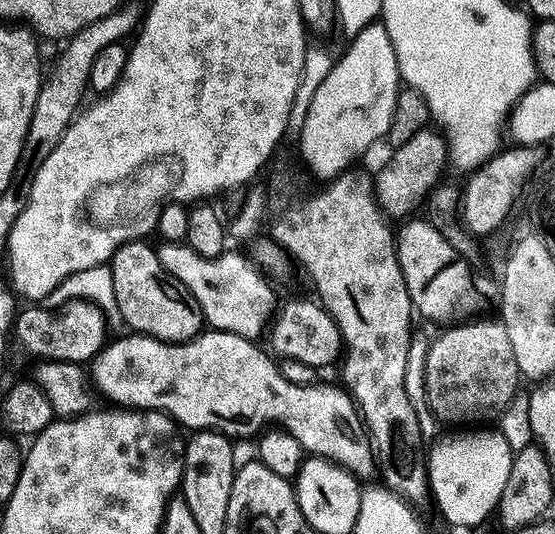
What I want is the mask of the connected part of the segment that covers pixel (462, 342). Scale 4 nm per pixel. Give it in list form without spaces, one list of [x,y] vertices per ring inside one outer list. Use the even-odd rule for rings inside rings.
[[[498,320],[474,321],[447,329],[450,331],[440,335],[426,354],[426,403],[439,423],[454,426],[450,428],[493,423],[490,421],[500,417],[518,394],[516,352],[512,352],[512,340],[508,340],[505,326]]]

